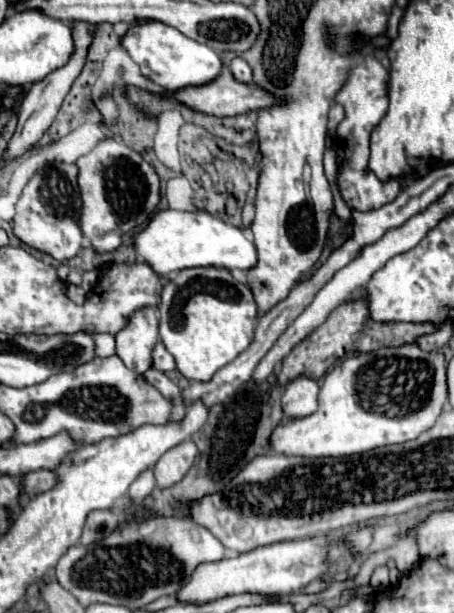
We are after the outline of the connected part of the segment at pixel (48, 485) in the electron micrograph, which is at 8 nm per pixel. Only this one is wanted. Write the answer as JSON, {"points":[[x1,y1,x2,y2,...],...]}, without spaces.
{"points":[[40,469,36,473,26,473,22,479,22,489,24,489,26,497,44,493,44,491,52,489,52,485,56,485,56,473,46,471,46,469]]}

